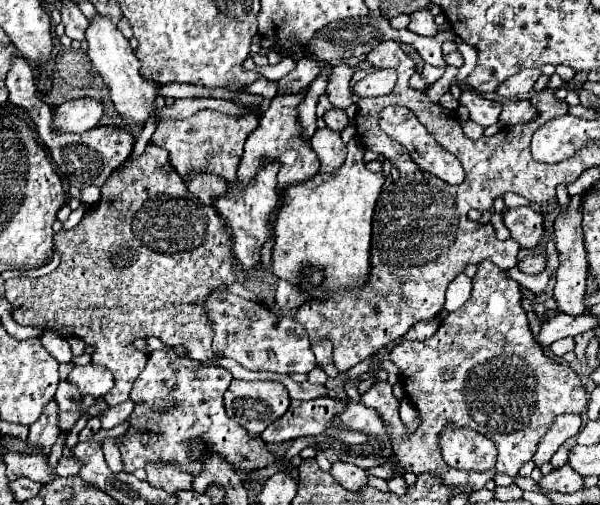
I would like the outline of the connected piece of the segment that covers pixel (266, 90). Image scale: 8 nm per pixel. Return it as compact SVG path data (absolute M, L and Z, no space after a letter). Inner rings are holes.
M260 77L251 85L244 87L243 91L262 96L264 101L260 107L263 109L263 111L267 111L269 108L270 100L272 100L272 98L277 93L277 82L269 81L264 77Z

